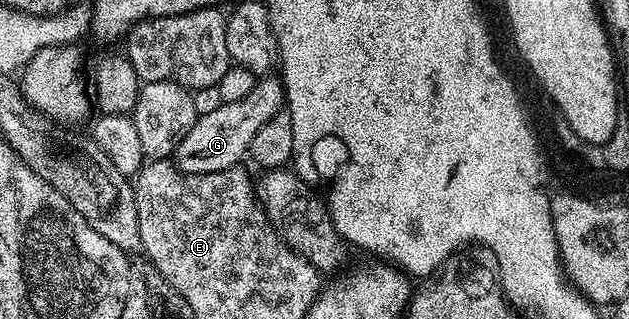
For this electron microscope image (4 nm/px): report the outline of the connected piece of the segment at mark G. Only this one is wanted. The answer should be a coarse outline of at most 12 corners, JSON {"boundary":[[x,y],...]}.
{"boundary":[[283,79],[198,115],[175,149],[185,174],[240,165],[284,109]]}

